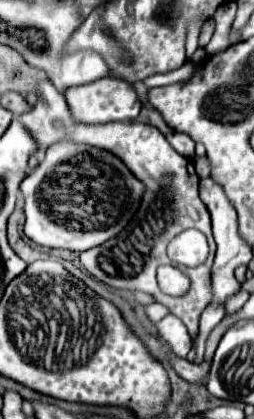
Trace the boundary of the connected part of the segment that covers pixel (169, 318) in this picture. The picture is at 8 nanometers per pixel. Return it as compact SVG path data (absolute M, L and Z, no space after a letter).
M166 315L164 319L160 319L156 323L158 329L158 337L170 345L170 349L174 353L178 353L180 357L186 357L186 353L192 349L192 337L186 329L186 325L174 317L174 315Z

